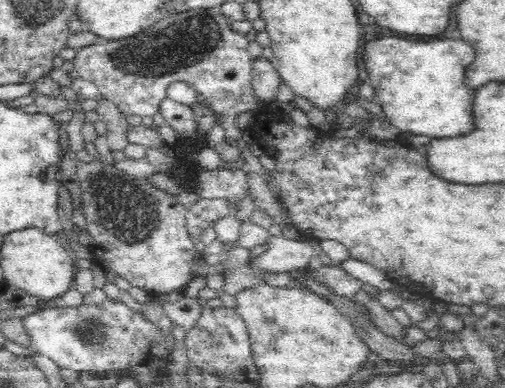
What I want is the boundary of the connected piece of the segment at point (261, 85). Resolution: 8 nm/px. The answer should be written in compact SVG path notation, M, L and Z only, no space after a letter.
M260 56L251 60L251 78L256 98L262 102L276 98L281 77L270 59Z

